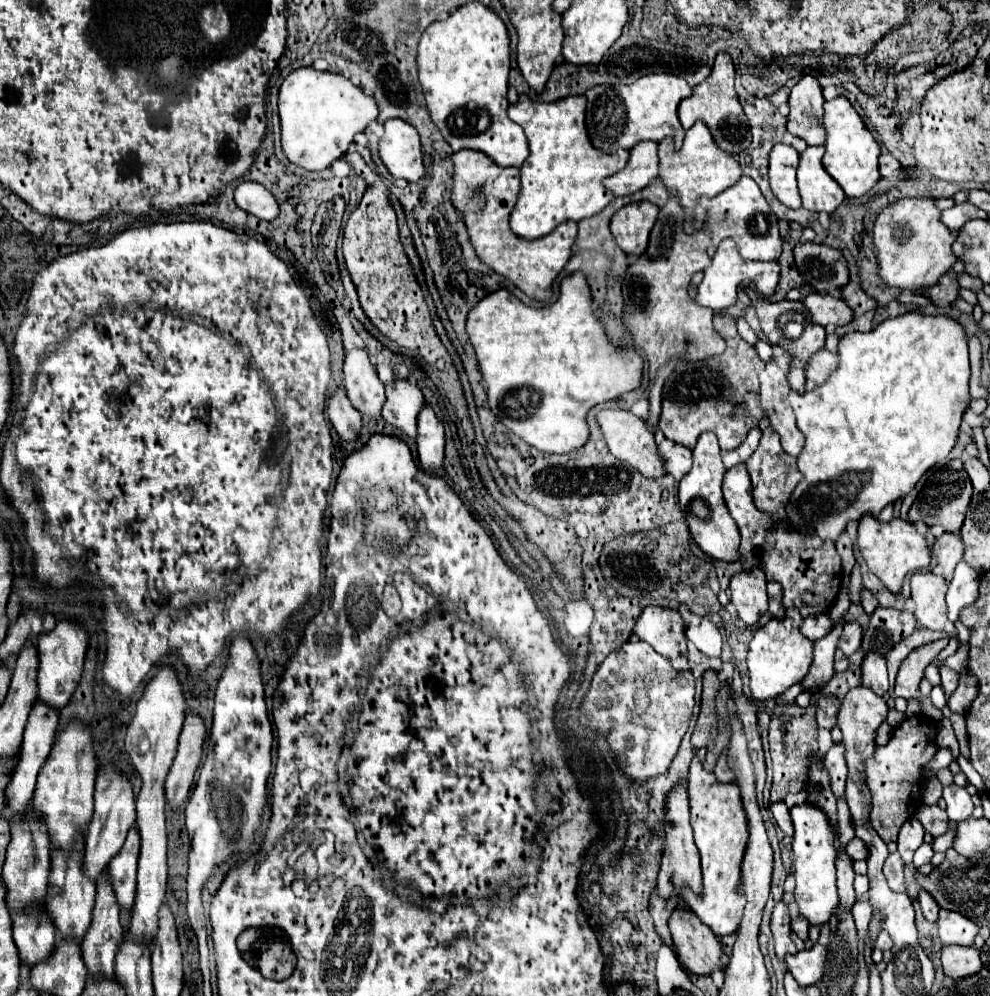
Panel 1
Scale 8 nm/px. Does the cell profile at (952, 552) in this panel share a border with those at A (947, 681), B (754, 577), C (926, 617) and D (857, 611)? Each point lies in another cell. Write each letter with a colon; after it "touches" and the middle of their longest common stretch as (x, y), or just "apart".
A: apart
B: apart
C: touches (941, 576)
D: apart

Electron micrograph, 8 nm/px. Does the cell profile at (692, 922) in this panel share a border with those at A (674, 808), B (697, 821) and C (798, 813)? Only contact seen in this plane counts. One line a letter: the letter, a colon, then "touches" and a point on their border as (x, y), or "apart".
A: touches (683, 907)
B: touches (704, 923)
C: apart

